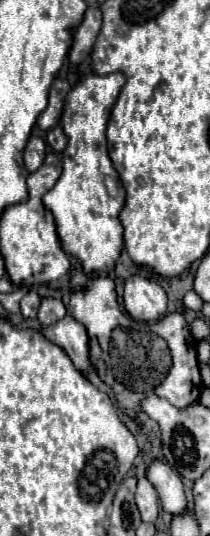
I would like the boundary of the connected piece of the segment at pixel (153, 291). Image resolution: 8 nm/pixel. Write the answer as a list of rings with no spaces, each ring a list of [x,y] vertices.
[[[133,275],[125,281],[125,309],[135,321],[157,321],[167,311],[167,293],[155,281]]]

